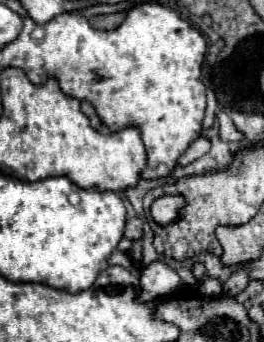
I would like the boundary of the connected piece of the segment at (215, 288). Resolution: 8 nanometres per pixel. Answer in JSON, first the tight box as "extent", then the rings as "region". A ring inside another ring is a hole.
{"extent":[199,277,223,297],"region":[[[207,277],[207,279],[201,283],[199,289],[201,289],[201,293],[203,293],[205,297],[215,297],[215,295],[221,295],[223,285],[221,285],[221,281],[215,279],[215,277]]]}

